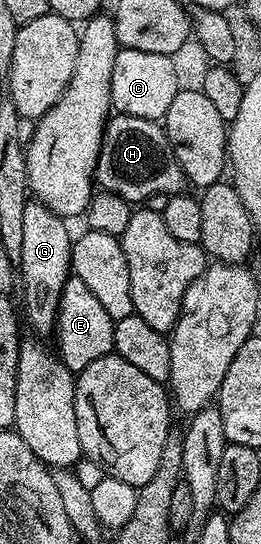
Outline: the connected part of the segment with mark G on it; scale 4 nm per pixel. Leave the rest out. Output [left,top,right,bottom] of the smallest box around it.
[18,198,74,338]

